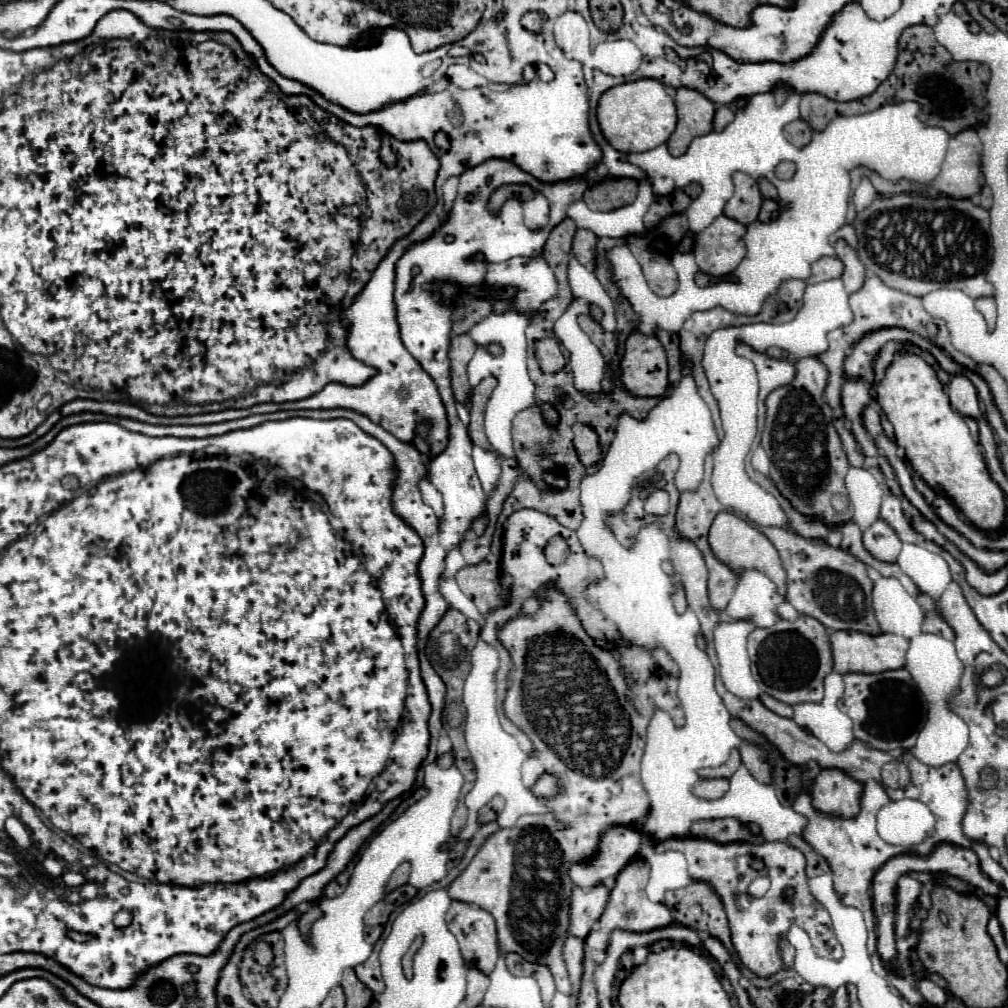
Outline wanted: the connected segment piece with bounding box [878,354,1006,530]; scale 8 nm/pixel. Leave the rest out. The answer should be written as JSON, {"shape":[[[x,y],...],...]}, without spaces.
{"shape":[[[896,354],[896,360],[878,384],[878,404],[894,426],[896,444],[904,448],[914,472],[918,472],[930,488],[942,488],[940,492],[944,492],[976,528],[998,530],[1004,526],[1004,492],[990,478],[978,444],[972,440],[962,416],[950,408],[948,396],[932,366],[916,354]]]}

